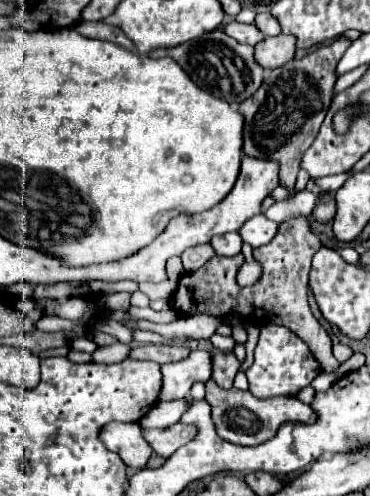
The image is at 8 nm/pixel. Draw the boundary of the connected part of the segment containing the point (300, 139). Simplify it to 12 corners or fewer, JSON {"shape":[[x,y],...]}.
{"shape":[[339,37],[269,71],[239,105],[243,153],[289,191],[327,115]]}

